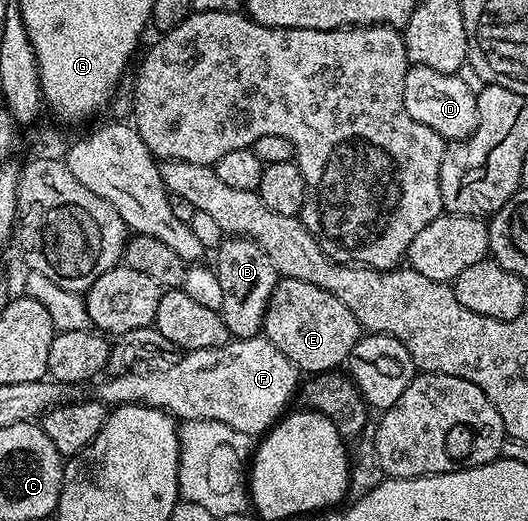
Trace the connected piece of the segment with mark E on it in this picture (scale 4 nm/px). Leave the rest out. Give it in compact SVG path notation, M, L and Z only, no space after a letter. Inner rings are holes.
M282 278L274 289L266 311L264 335L274 341L303 373L329 372L345 365L352 346L360 338L357 318L328 290L312 286L312 282Z

